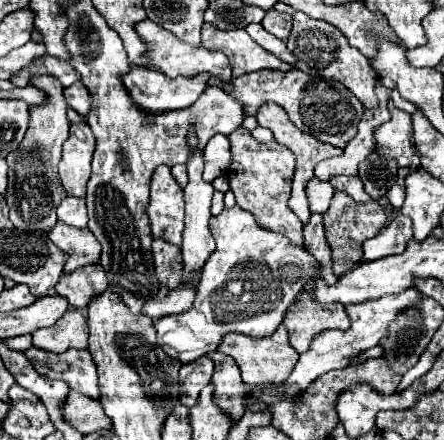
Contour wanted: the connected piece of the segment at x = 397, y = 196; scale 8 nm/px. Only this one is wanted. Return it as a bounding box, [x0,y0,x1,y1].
[387,179,405,209]

